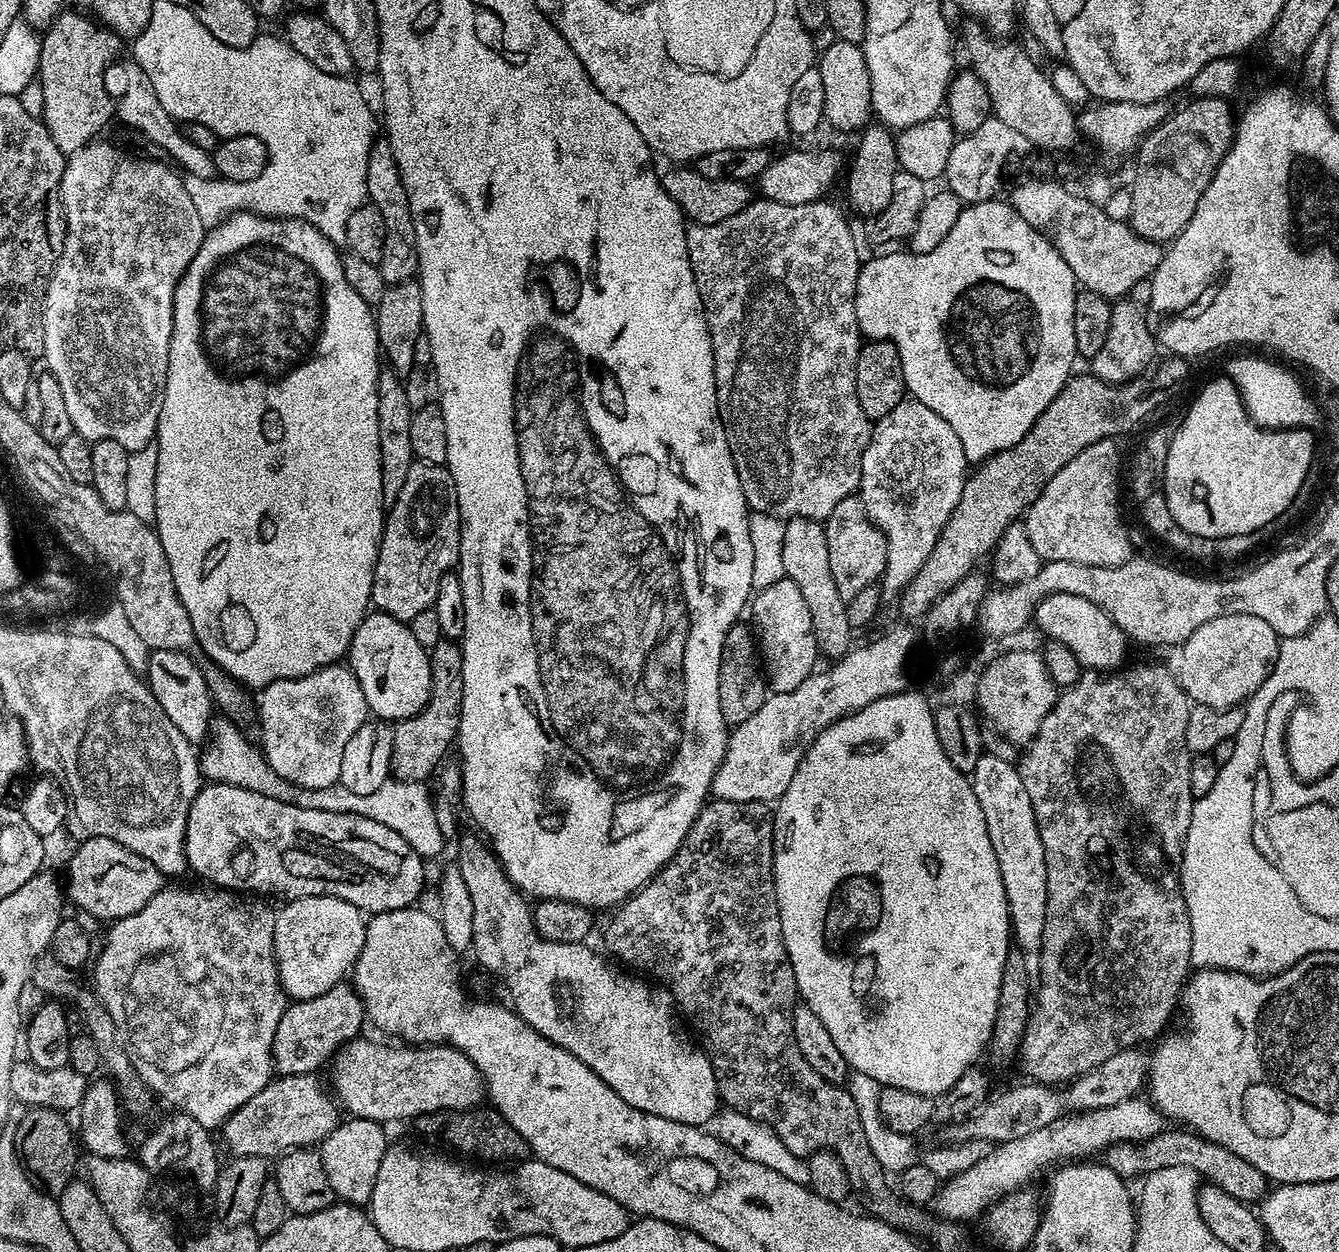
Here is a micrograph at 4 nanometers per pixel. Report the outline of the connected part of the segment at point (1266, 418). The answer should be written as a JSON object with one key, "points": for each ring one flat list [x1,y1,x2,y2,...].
{"points":[[1240,356,1228,364,1227,379,1236,383,1248,417,1262,428,1306,428,1311,429,1316,420,1316,408,1304,388,1284,368,1259,360,1256,356]]}

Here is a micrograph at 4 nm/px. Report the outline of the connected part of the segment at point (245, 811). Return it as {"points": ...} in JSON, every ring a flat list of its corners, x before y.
{"points":[[208,782,201,787,190,806,184,853,188,868,217,889,239,890,244,894,273,892,283,898,333,896,350,902,364,914,411,908,424,888,425,861,390,826,353,812,306,810,233,784]]}

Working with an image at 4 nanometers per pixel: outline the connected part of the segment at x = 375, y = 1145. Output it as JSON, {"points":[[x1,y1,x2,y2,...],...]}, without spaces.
{"points":[[348,1118,337,1124,336,1129,319,1145,322,1166,326,1166,326,1178,330,1178,334,1194,343,1203,364,1206,371,1201,374,1182,378,1182,378,1169,390,1147,384,1128,385,1125,378,1120]]}

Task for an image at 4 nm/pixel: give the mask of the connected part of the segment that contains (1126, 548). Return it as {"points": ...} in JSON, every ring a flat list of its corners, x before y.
{"points":[[1115,439,1094,442,1094,446,1086,446,1050,482,1046,482,1040,491,1040,497,1027,509,1022,523,1030,534,1030,542,1034,550,1038,550,1041,561,1057,560,1058,562,1074,562,1086,566,1106,566,1113,568,1124,564,1133,555,1132,540,1128,537,1128,528,1124,525,1124,516,1120,513,1120,448]]}

